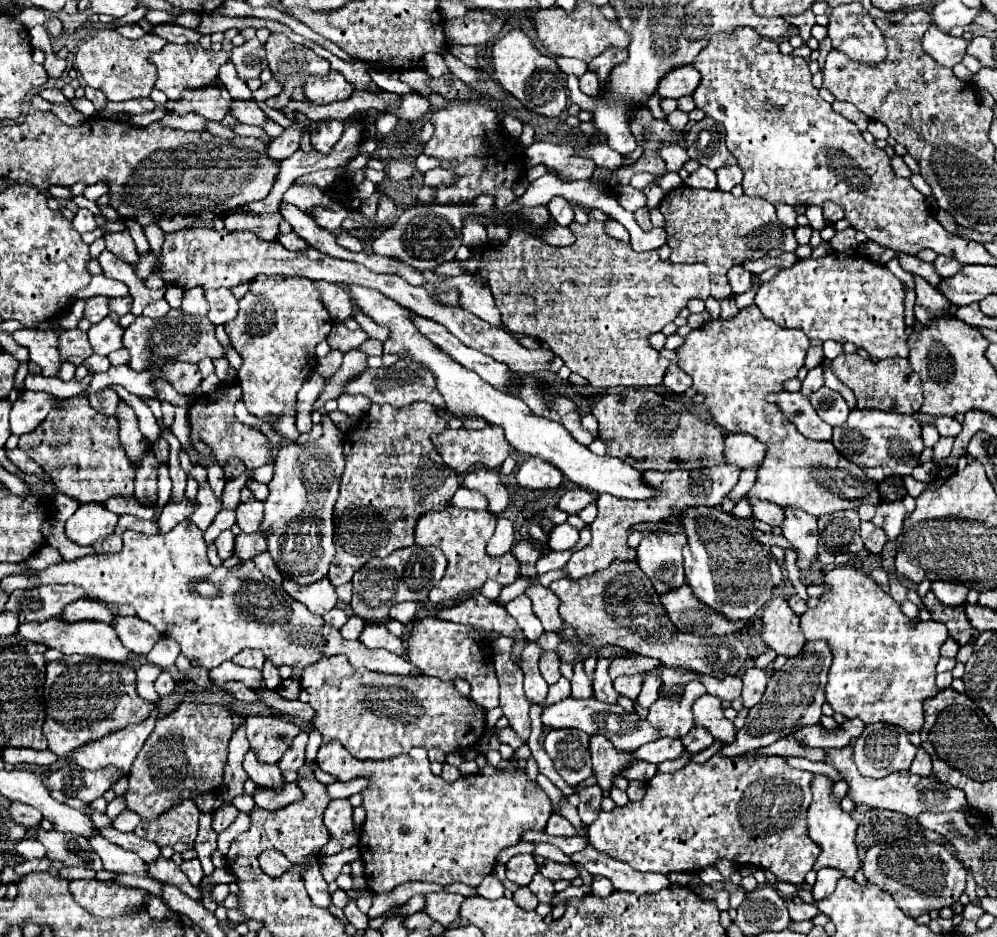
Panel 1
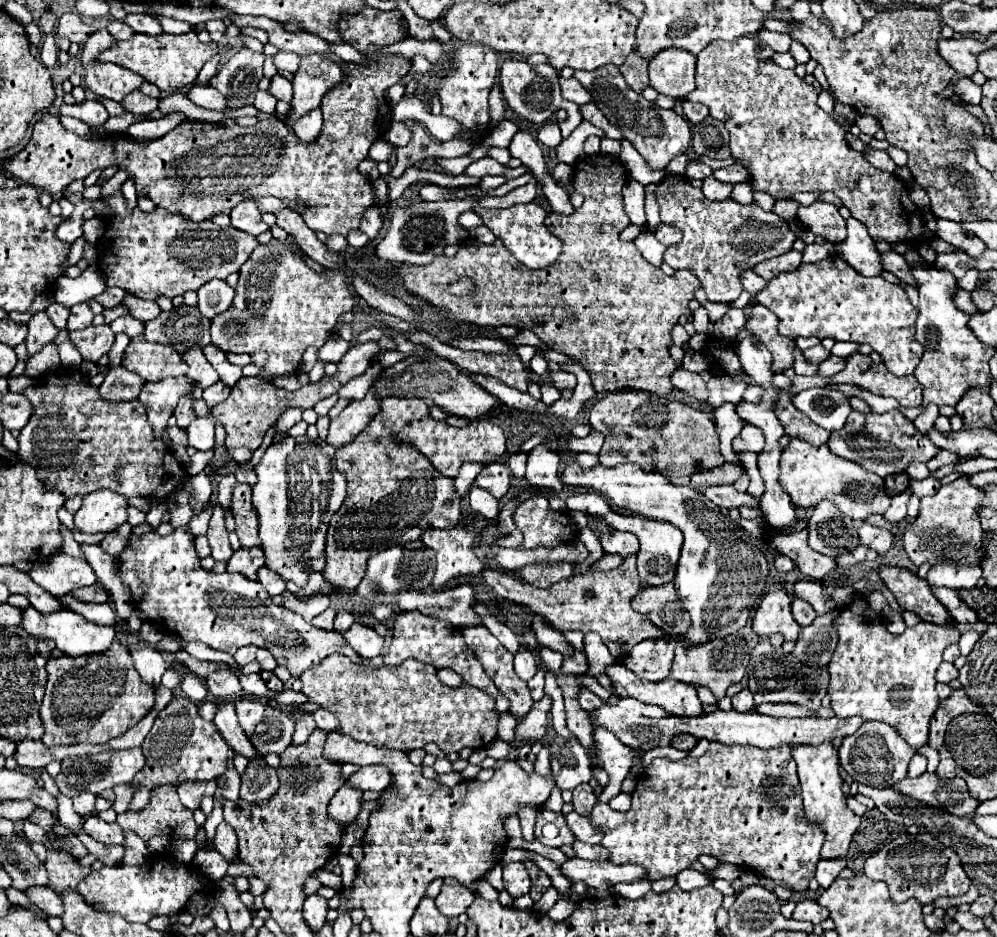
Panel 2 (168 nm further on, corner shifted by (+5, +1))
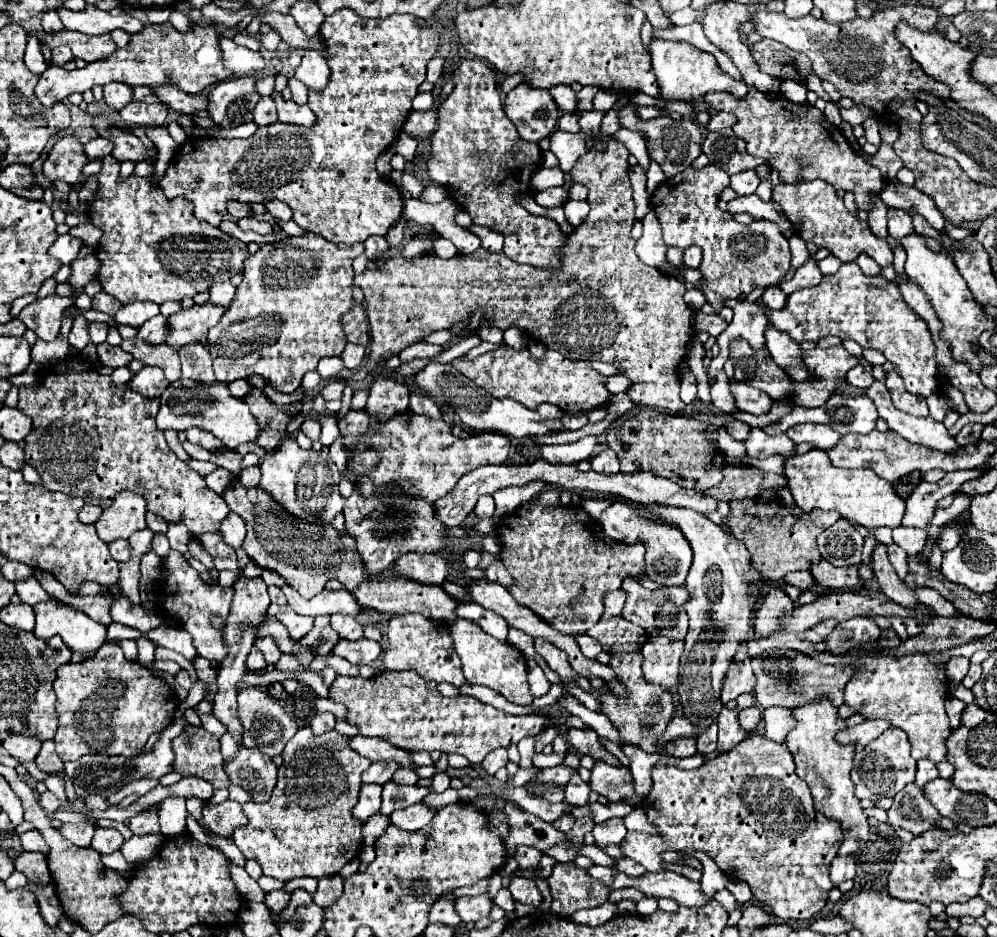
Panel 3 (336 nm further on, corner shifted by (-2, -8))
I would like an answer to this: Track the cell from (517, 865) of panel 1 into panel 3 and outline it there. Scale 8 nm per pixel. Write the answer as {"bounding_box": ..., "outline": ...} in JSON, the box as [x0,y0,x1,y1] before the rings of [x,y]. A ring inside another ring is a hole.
{"bounding_box":[509,877,543,907],"outline":[[[513,877],[511,885],[509,885],[509,891],[511,891],[511,895],[513,895],[515,901],[525,903],[525,905],[531,905],[531,907],[539,907],[541,901],[543,901],[543,895],[537,889],[537,885],[535,885],[533,879]]]}

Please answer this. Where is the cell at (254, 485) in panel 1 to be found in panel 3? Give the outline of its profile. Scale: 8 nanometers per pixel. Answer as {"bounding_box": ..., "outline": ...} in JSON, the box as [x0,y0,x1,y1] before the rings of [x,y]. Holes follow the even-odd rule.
{"bounding_box":[239,467,261,487],"outline":[[[247,467],[247,469],[241,471],[239,479],[241,479],[243,485],[247,485],[247,487],[255,487],[255,485],[259,485],[261,471],[259,471],[259,467]]]}

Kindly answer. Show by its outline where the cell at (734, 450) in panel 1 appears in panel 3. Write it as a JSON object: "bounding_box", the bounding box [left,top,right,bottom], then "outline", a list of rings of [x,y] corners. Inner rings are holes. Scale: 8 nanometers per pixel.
{"bounding_box":[745,429,797,459],"outline":[[[751,429],[751,435],[745,441],[745,447],[747,447],[747,455],[757,459],[765,459],[775,453],[783,453],[783,457],[789,457],[789,455],[795,455],[797,451],[797,445],[787,435],[771,437],[761,429]]]}

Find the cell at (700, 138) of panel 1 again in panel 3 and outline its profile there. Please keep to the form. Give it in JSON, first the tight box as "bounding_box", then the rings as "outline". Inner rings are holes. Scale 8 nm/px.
{"bounding_box":[703,129,763,175],"outline":[[[721,129],[721,131],[707,133],[707,137],[703,141],[703,153],[709,157],[709,161],[715,167],[723,169],[729,175],[763,165],[763,161],[759,161],[759,157],[751,157],[747,153],[745,141],[741,137],[737,137],[733,129]]]}

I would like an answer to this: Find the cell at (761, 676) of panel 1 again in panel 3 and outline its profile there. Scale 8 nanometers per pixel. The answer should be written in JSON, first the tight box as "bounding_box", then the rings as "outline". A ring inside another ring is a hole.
{"bounding_box":[739,707,761,733],"outline":[[[749,707],[749,709],[741,709],[739,713],[739,723],[745,731],[753,733],[757,729],[757,725],[761,723],[761,709],[759,707]]]}

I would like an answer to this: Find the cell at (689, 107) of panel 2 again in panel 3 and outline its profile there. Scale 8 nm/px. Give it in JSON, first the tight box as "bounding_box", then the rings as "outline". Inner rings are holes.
{"bounding_box":[707,111,737,131],"outline":[[[719,111],[719,113],[713,113],[707,129],[709,129],[709,131],[715,131],[715,129],[723,129],[723,127],[733,127],[735,123],[737,123],[737,117],[735,117],[733,113],[723,113],[723,111]]]}

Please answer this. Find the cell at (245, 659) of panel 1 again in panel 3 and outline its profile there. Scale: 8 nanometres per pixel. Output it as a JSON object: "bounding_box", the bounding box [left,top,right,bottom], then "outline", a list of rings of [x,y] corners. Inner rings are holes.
{"bounding_box":[247,647,267,671],"outline":[[[253,647],[251,653],[249,653],[249,657],[247,657],[247,669],[259,671],[259,669],[265,669],[265,667],[267,667],[267,663],[263,659],[263,653],[257,647]]]}

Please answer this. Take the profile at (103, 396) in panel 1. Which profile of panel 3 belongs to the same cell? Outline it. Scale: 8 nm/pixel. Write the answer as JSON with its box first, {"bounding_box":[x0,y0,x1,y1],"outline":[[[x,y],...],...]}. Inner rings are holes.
{"bounding_box":[129,367,169,397],"outline":[[[143,367],[131,381],[129,387],[143,397],[161,397],[163,391],[169,387],[169,381],[163,377],[163,371],[159,367]]]}

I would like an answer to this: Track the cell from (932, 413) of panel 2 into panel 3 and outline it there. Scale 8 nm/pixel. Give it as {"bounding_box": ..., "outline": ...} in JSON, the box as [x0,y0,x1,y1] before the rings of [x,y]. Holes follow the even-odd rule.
{"bounding_box":[927,393,949,421],"outline":[[[933,393],[933,395],[927,397],[927,405],[929,405],[929,413],[931,413],[931,417],[933,417],[935,421],[943,421],[945,413],[949,411],[945,399],[943,399],[941,395],[937,395],[937,393]]]}

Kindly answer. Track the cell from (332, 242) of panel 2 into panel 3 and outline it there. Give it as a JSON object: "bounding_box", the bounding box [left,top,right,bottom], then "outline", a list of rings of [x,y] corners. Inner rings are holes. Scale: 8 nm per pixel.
{"bounding_box":[207,233,363,393],"outline":[[[317,233],[303,237],[289,237],[285,241],[263,245],[243,265],[243,281],[237,287],[233,303],[221,317],[215,329],[207,333],[207,345],[213,359],[217,381],[231,383],[235,379],[259,375],[281,393],[293,393],[307,371],[315,371],[319,359],[337,357],[343,353],[347,341],[339,317],[349,311],[353,303],[353,259],[363,253],[359,245],[335,245]]]}

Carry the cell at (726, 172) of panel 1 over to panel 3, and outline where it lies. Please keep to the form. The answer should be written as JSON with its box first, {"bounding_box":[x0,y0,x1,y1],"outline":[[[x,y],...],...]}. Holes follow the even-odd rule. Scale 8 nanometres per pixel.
{"bounding_box":[731,171,759,195],"outline":[[[743,171],[731,177],[731,189],[735,189],[739,195],[755,193],[757,185],[759,185],[759,175],[755,171]]]}

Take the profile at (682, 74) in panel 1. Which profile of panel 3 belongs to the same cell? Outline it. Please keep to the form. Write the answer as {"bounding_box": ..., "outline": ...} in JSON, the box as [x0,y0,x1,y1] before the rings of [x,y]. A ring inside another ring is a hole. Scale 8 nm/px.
{"bounding_box":[649,38,747,101],"outline":[[[652,38],[649,52],[653,71],[655,71],[659,87],[661,87],[661,95],[667,101],[675,101],[675,99],[697,101],[699,97],[703,97],[705,93],[711,93],[711,91],[727,91],[733,97],[745,97],[747,95],[747,85],[729,77],[717,65],[713,55],[695,49],[693,45],[689,45],[685,41]]]}

